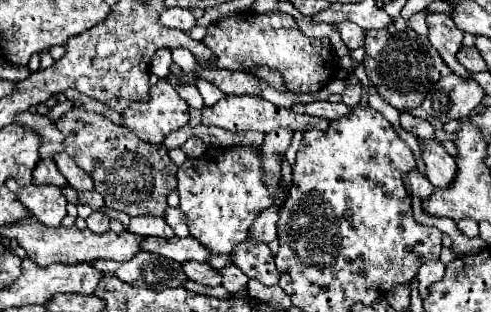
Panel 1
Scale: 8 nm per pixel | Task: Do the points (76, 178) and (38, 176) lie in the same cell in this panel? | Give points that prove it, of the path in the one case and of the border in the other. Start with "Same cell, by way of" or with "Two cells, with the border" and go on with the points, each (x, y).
Two cells, with the border (54, 159), (55, 163), (57, 164), (57, 167), (59, 168), (59, 171), (61, 171), (63, 177), (67, 180), (67, 183), (70, 186)

